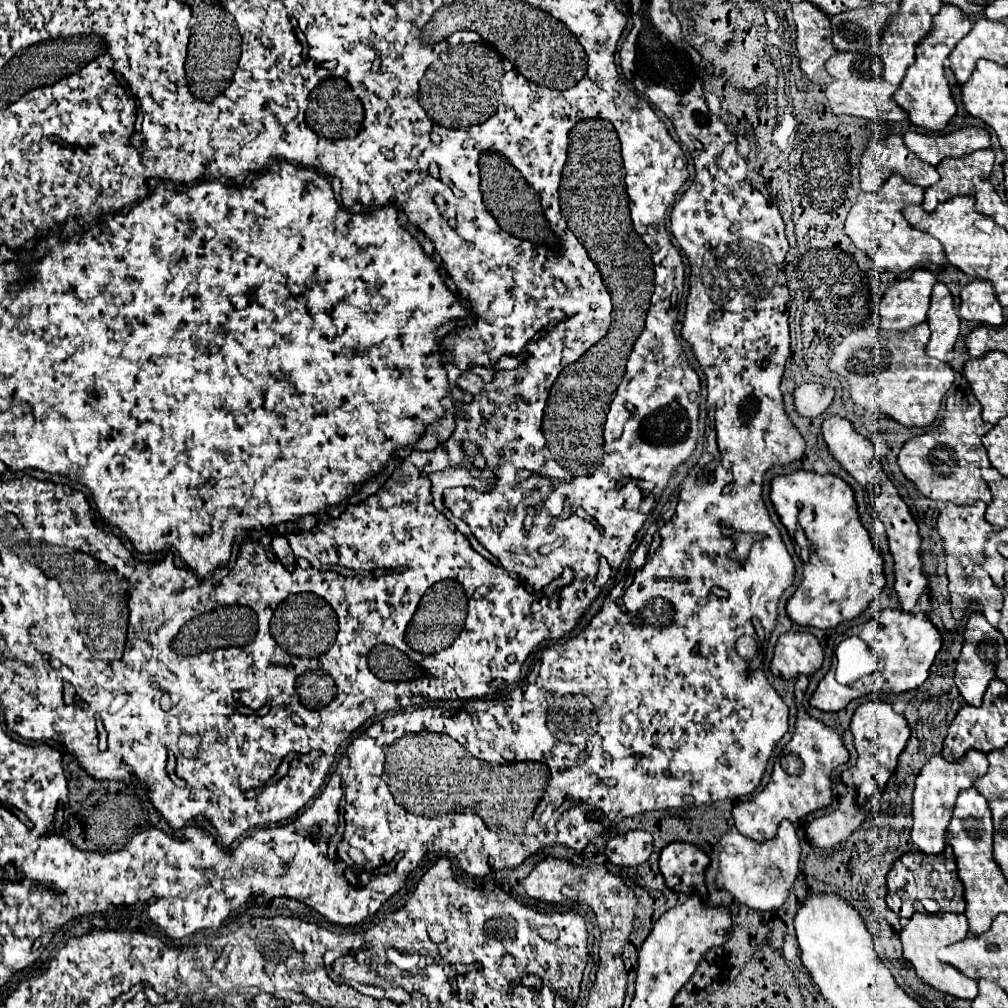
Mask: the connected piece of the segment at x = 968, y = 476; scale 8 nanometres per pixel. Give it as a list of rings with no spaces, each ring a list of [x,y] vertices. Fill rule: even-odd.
[[[958,390],[948,396],[946,412],[942,422],[928,434],[910,438],[900,454],[898,466],[902,474],[914,482],[914,486],[932,500],[954,502],[954,504],[974,504],[978,500],[990,504],[990,492],[982,478],[982,468],[990,466],[986,456],[986,448],[982,446],[982,436],[992,428],[992,424],[982,420],[980,402],[972,396],[972,392]]]

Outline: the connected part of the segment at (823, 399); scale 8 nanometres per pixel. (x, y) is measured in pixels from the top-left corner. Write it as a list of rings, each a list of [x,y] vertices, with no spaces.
[[[802,384],[794,390],[794,408],[804,418],[816,418],[826,412],[832,398],[832,388],[824,388],[820,384]]]

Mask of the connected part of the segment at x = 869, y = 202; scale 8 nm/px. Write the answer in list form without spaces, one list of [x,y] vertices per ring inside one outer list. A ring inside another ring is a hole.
[[[892,176],[892,180],[888,180],[880,192],[874,192],[874,194],[860,192],[856,204],[852,206],[846,218],[844,234],[852,240],[852,244],[858,250],[866,252],[872,258],[872,262],[876,262],[880,268],[890,270],[894,274],[910,272],[926,262],[932,262],[936,266],[946,266],[948,260],[942,244],[932,236],[928,236],[926,232],[914,232],[904,218],[906,206],[922,204],[924,200],[922,192],[924,190],[914,188],[906,180],[900,180],[900,176]]]

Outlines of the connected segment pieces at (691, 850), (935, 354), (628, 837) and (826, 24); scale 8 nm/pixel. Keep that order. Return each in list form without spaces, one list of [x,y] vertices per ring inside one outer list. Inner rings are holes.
[[[672,842],[660,854],[660,872],[672,890],[682,882],[682,876],[702,876],[708,866],[708,854],[694,844]]]
[[[936,282],[932,290],[932,304],[926,322],[932,332],[930,342],[926,346],[926,354],[936,360],[948,362],[948,352],[954,348],[954,342],[958,338],[960,320],[954,310],[952,294],[942,282]]]
[[[630,830],[606,844],[606,856],[616,866],[640,866],[652,854],[652,834]]]
[[[810,2],[794,4],[792,12],[796,22],[796,50],[800,68],[814,84],[826,86],[832,82],[832,76],[826,72],[824,64],[836,54],[830,38],[830,18],[816,10],[816,6]]]

